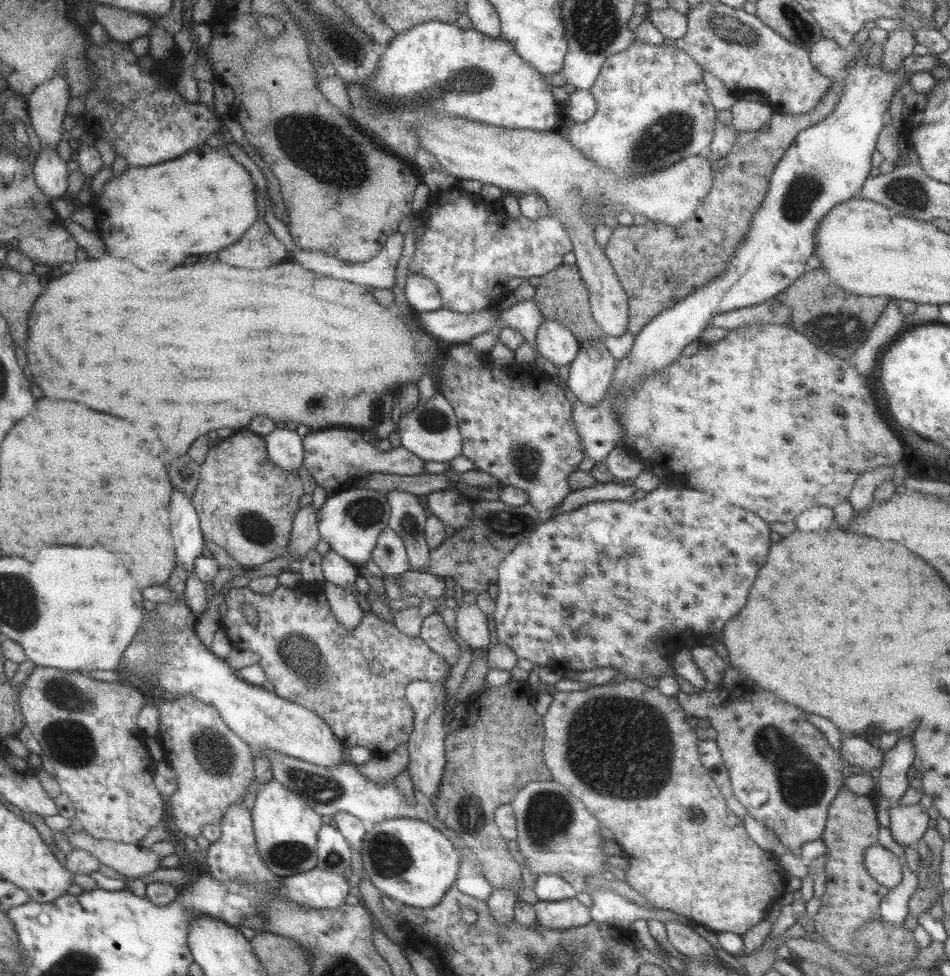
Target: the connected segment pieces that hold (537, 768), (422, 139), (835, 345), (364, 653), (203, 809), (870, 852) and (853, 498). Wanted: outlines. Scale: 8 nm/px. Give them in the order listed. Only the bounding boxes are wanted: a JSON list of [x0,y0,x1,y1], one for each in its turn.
[[431,678,552,896],[405,113,713,337],[779,268,891,364],[220,584,447,754],[156,695,254,839],[863,844,902,888],[849,466,894,513]]

